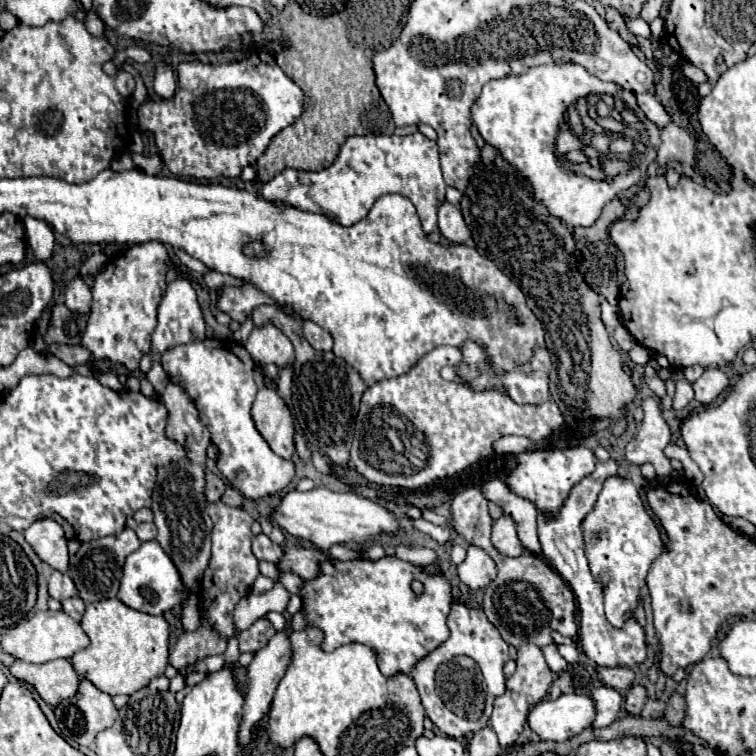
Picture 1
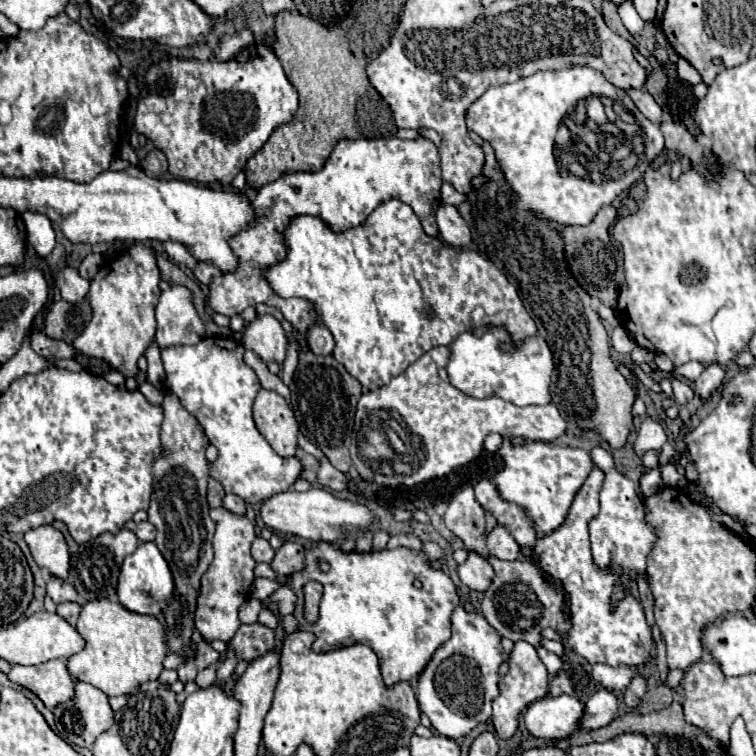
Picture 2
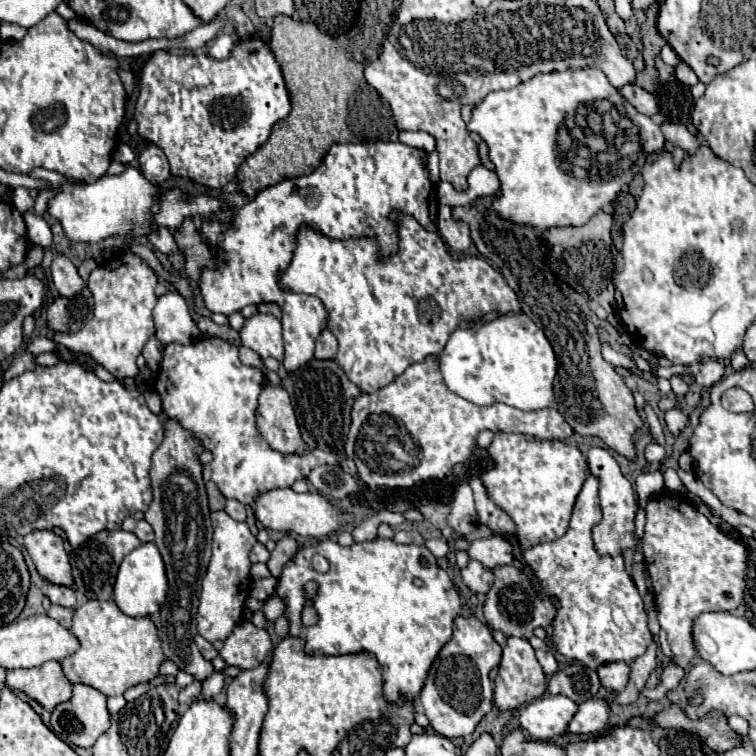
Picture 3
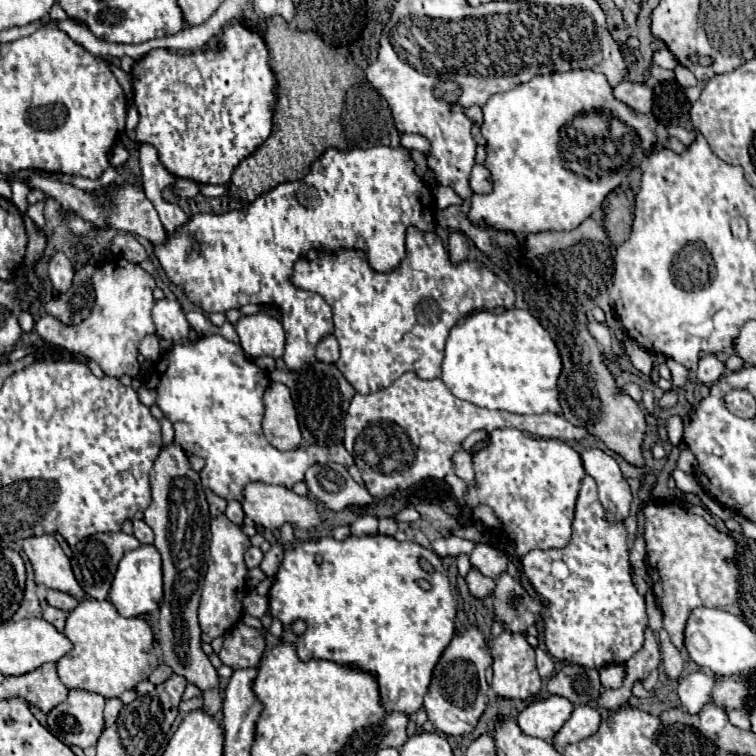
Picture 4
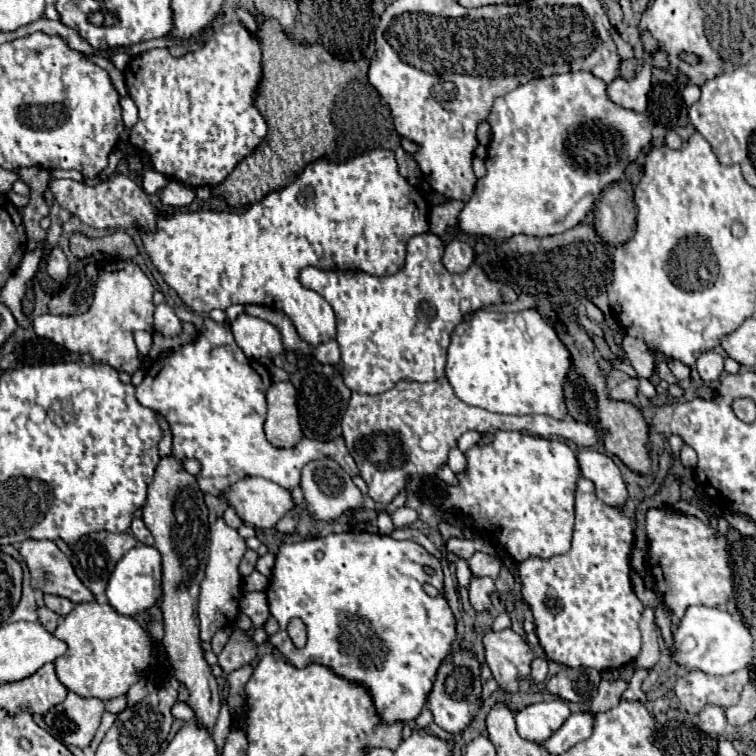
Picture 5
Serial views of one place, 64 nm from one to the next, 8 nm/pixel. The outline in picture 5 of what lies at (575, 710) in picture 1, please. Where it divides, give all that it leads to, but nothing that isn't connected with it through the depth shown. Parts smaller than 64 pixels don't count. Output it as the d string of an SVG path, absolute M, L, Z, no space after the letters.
M550 700L530 704L524 710L516 712L518 734L526 740L544 742L548 740L570 716L570 708L566 700Z

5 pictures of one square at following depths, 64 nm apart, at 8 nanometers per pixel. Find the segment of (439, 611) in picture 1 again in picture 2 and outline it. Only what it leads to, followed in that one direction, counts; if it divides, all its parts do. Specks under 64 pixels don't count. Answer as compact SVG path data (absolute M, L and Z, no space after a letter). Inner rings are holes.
M322 542L320 546L306 552L306 568L302 572L292 574L288 586L298 596L294 616L298 618L300 630L308 630L308 632L316 634L312 648L316 652L330 652L334 648L352 646L352 644L370 646L380 660L380 672L382 672L386 686L392 686L398 680L412 680L414 676L418 676L424 670L424 666L436 652L436 648L448 640L450 616L452 616L454 608L460 604L456 586L452 584L452 580L442 570L430 568L430 562L422 552L414 552L408 548L360 554L360 552L342 552L334 544ZM318 562L330 564L330 570L322 572ZM416 578L422 582L422 588L414 586ZM312 580L324 584L324 594L320 600L320 614L314 624L310 624L304 618L304 610L302 610L302 586Z

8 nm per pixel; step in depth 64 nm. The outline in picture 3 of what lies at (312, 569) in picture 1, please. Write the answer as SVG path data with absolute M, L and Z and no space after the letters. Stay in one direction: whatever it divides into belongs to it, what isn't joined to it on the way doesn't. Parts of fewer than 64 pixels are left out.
M285 535L282 540L278 540L278 544L276 544L276 548L268 560L268 570L272 572L274 578L278 578L282 574L282 568L296 556L298 550L300 548L298 548L296 540L290 535Z

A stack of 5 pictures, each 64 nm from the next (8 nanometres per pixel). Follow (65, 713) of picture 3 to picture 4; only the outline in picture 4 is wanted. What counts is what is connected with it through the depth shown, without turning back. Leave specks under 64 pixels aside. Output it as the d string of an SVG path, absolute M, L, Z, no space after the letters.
M70 690L68 700L48 714L50 732L68 746L94 746L104 730L104 702L106 698L96 692Z

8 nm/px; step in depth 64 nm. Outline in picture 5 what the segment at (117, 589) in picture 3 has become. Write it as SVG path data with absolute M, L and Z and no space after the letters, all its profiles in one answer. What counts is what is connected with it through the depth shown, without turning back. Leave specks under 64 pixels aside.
M136 546L124 554L124 558L116 564L108 588L106 588L108 602L116 608L122 616L134 616L152 608L158 598L162 596L162 572L160 572L160 552L154 546Z

